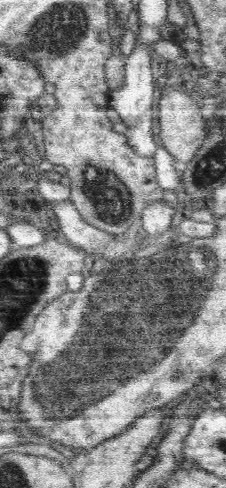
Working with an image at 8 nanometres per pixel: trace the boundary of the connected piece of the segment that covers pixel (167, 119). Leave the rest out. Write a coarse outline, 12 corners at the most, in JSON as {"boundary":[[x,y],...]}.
{"boundary":[[163,90],[159,140],[177,165],[206,141],[190,91]]}

